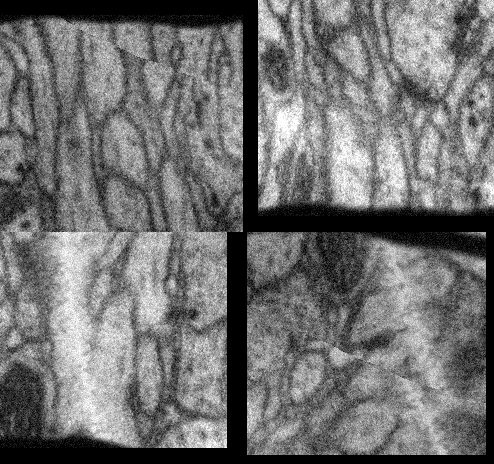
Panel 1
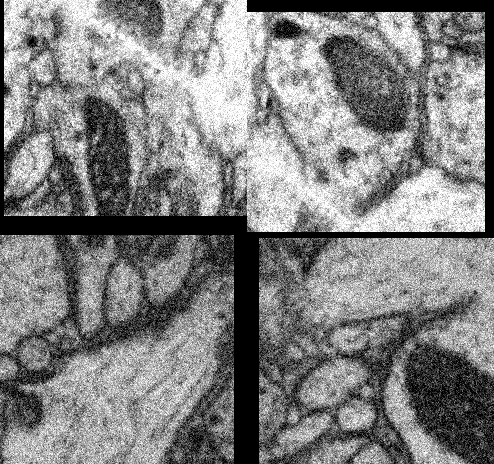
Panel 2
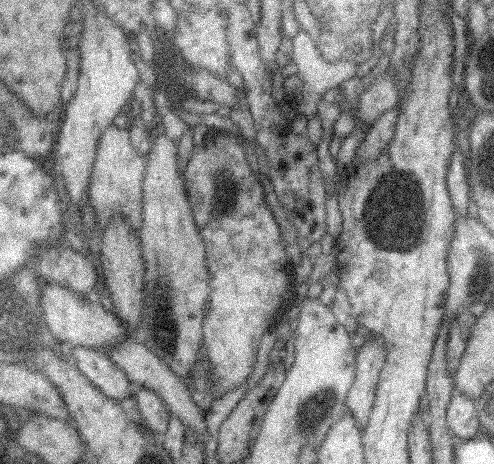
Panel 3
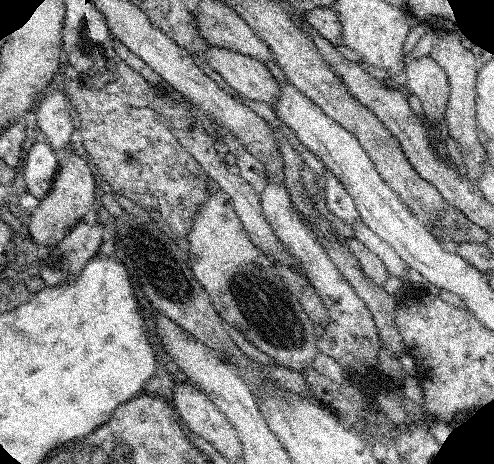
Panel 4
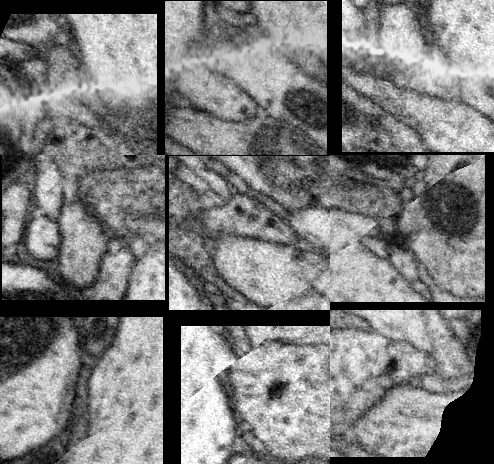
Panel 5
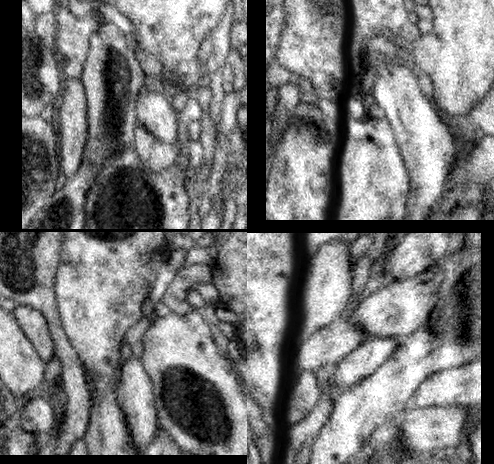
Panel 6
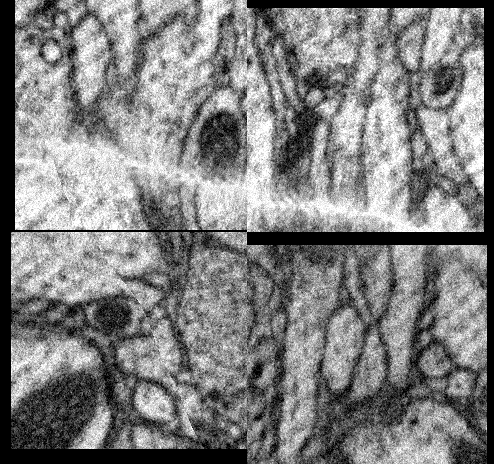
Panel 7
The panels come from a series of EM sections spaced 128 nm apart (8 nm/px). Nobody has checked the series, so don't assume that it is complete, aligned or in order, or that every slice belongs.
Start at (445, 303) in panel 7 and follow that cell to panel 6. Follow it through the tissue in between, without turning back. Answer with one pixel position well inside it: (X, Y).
(7, 352)

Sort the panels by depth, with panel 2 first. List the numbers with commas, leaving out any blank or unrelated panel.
2, 5, 7, 4, 1, 3, 6

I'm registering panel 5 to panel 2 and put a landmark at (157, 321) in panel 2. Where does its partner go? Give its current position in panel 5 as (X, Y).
(197, 124)

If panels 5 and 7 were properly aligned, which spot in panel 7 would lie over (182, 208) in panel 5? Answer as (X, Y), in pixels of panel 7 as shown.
(243, 279)

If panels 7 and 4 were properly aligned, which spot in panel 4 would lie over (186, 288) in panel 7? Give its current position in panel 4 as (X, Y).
(132, 202)

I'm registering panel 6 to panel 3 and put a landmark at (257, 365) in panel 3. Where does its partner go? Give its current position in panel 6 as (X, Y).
(247, 366)

